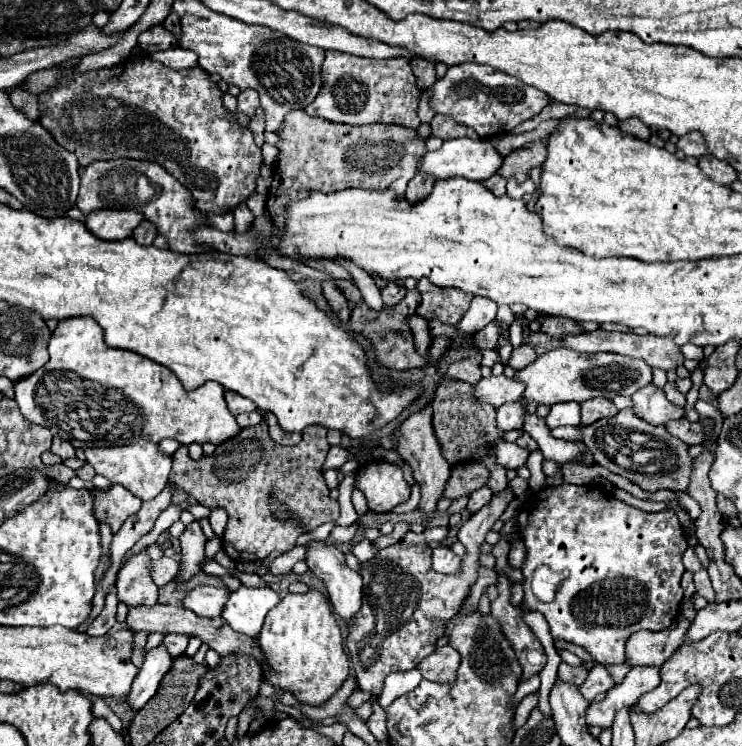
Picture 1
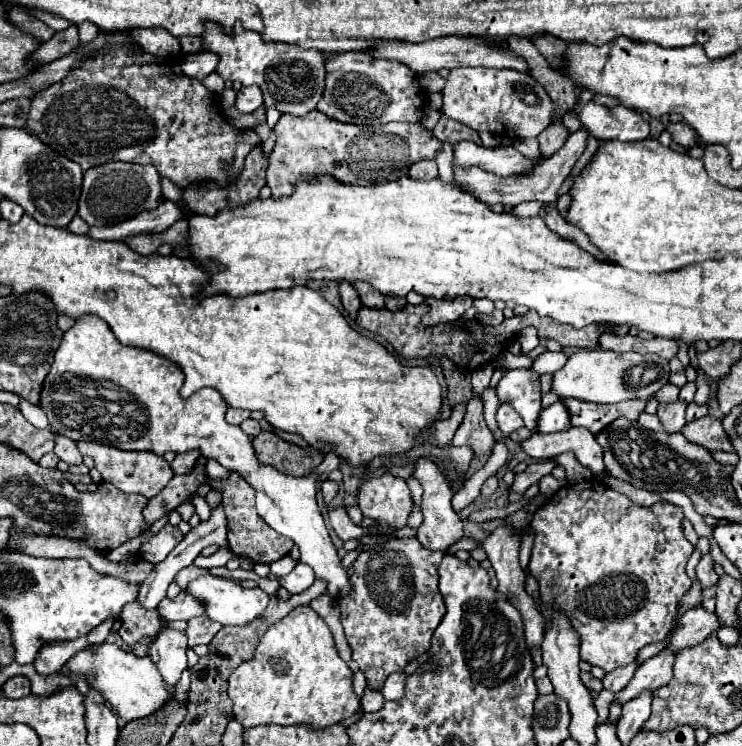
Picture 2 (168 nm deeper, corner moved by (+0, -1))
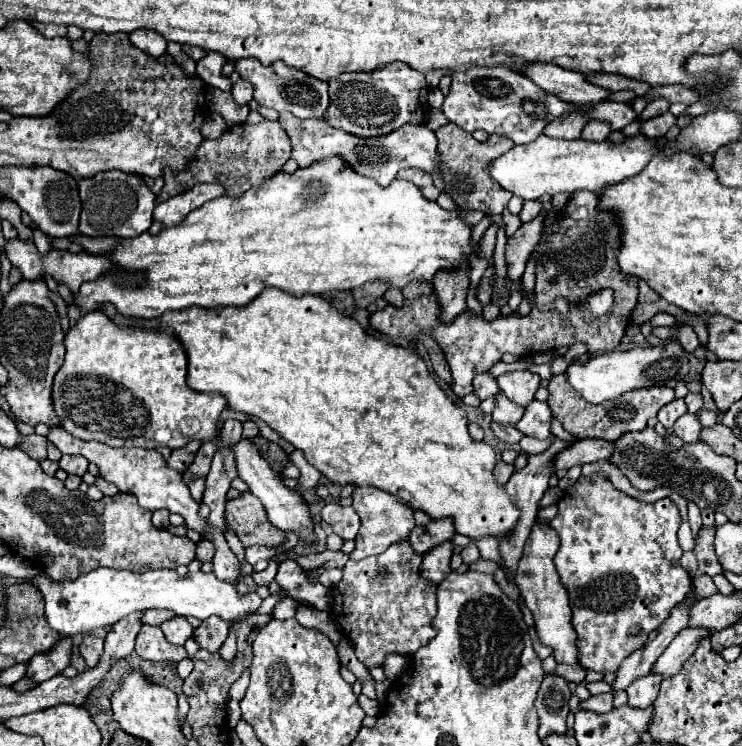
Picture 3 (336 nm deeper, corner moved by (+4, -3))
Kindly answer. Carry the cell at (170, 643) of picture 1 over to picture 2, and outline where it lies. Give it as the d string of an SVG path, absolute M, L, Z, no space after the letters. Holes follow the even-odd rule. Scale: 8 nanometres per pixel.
M202 616L202 618L194 618L188 622L186 628L186 636L188 636L188 646L194 648L196 644L210 644L210 640L214 638L214 634L222 628L222 624Z

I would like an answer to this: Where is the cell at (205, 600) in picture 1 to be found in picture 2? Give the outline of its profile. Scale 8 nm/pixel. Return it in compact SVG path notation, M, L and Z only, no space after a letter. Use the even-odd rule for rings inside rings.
M184 590L176 598L164 598L158 604L158 614L162 620L172 622L172 620L190 620L196 616L204 616L204 604Z

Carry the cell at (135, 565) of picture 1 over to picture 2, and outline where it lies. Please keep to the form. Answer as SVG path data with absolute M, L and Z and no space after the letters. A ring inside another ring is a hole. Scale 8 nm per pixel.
M138 602L124 606L122 622L124 622L122 628L126 634L120 634L120 636L128 646L134 646L134 644L142 642L144 638L150 638L150 642L152 642L158 636L158 632L162 630L158 612L156 610L144 610Z

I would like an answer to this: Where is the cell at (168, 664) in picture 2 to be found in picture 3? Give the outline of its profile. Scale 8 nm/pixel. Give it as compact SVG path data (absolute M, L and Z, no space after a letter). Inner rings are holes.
M176 616L174 620L164 622L160 628L162 628L166 640L176 646L184 646L184 642L192 636L192 626L182 616Z

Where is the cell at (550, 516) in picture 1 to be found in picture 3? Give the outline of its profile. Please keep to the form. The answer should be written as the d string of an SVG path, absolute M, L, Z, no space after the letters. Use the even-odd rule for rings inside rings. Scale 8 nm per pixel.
M580 476L566 494L558 500L558 514L548 522L560 538L560 548L554 556L560 582L570 594L572 626L578 634L578 662L586 670L594 672L616 672L620 662L642 648L648 634L656 630L672 612L672 608L684 600L690 590L690 578L680 566L682 548L676 532L680 526L680 514L672 500L664 498L654 504L638 502L628 494L612 488L602 476ZM640 624L640 634L630 634L630 628Z

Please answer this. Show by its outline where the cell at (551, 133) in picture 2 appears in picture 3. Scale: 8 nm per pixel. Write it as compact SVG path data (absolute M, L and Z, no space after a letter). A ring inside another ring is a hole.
M570 112L568 116L560 116L558 120L550 122L546 126L546 132L544 136L548 138L562 138L562 140L576 140L584 128L588 120L582 116L582 114L574 114Z

